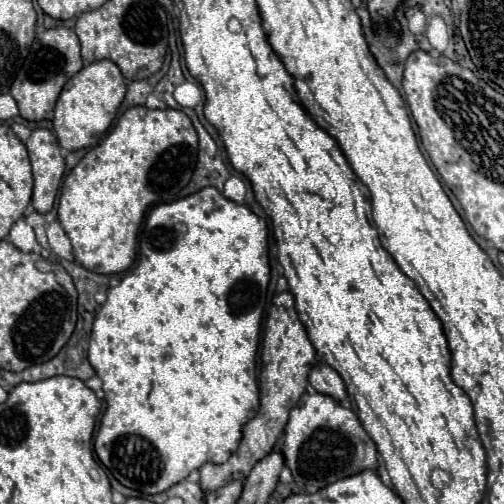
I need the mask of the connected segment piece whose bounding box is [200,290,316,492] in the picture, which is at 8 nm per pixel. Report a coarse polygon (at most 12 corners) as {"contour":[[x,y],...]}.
{"contour":[[286,290],[272,298],[261,346],[258,414],[200,486],[244,480],[272,452],[308,386],[316,350]]}

